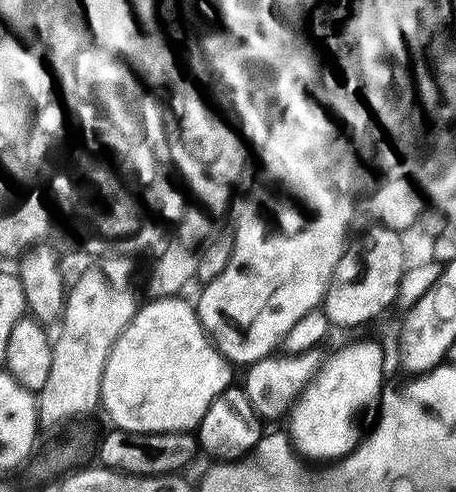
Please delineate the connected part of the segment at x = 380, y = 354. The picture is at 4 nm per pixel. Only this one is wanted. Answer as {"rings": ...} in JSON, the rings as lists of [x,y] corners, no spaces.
{"rings":[[[349,342],[341,346],[333,355],[322,361],[317,375],[309,381],[309,387],[293,403],[293,409],[287,415],[287,433],[289,441],[293,443],[294,450],[302,458],[313,464],[328,464],[336,462],[339,458],[345,458],[361,442],[363,429],[361,421],[365,414],[372,415],[378,409],[381,401],[381,373],[385,370],[385,354],[377,342]]]}

